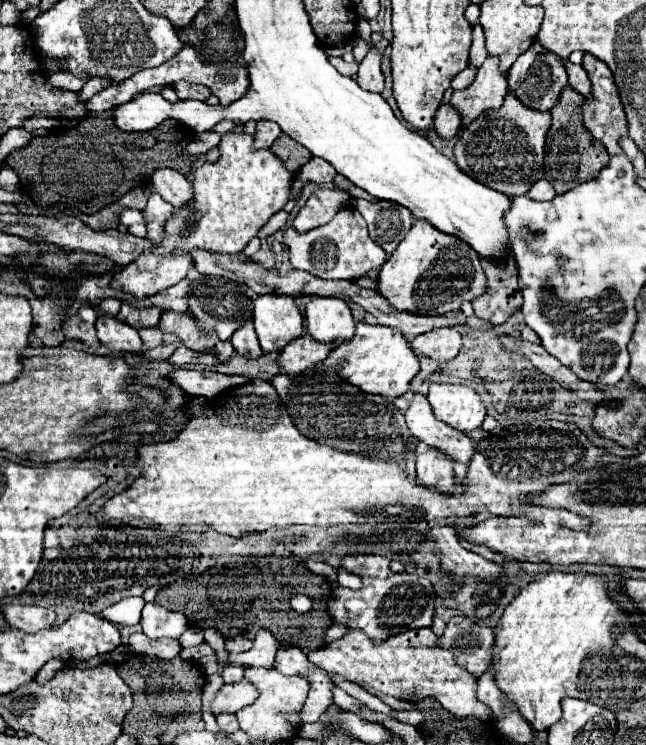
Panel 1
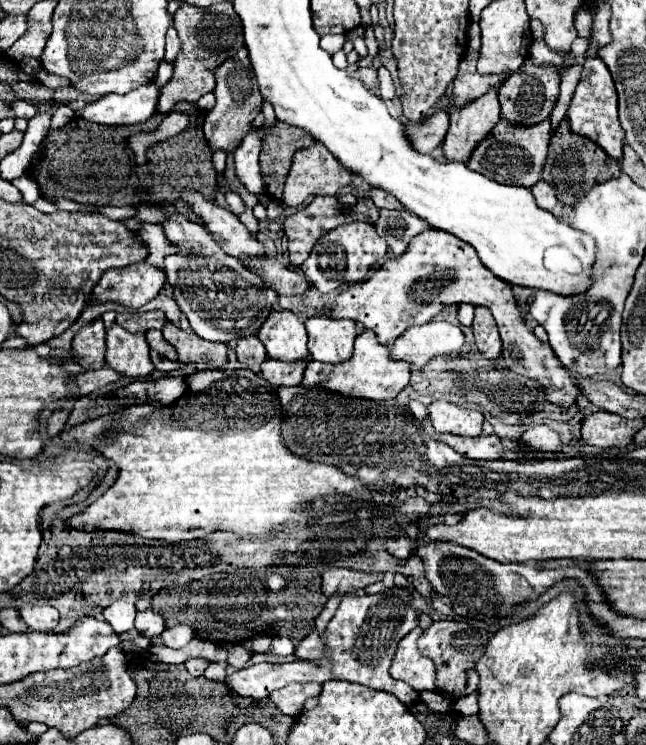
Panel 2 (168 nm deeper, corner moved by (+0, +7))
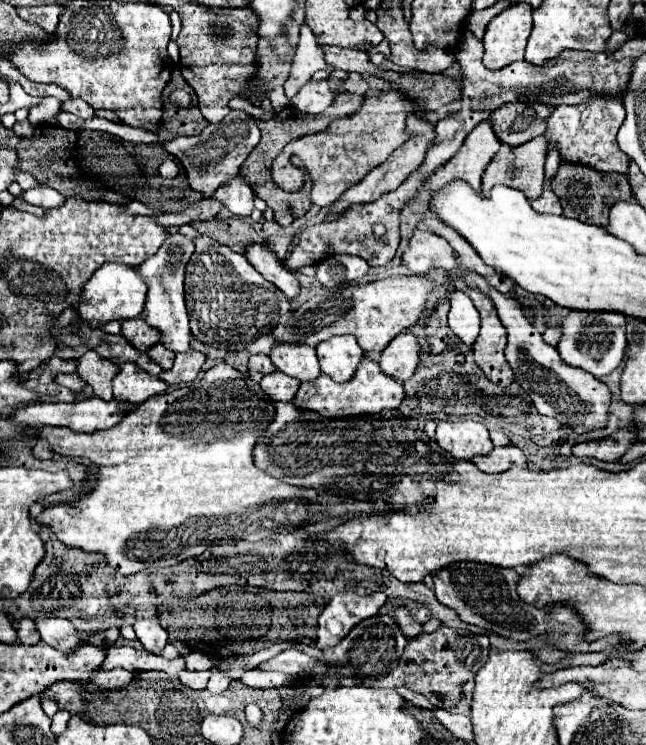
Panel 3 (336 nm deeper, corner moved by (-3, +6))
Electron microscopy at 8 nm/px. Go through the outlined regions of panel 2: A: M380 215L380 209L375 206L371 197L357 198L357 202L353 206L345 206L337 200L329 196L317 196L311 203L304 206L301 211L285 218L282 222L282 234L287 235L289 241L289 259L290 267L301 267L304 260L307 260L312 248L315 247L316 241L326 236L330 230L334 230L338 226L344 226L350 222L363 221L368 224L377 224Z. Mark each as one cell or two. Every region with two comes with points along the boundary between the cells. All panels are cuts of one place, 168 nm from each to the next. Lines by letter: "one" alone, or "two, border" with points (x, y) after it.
A: one

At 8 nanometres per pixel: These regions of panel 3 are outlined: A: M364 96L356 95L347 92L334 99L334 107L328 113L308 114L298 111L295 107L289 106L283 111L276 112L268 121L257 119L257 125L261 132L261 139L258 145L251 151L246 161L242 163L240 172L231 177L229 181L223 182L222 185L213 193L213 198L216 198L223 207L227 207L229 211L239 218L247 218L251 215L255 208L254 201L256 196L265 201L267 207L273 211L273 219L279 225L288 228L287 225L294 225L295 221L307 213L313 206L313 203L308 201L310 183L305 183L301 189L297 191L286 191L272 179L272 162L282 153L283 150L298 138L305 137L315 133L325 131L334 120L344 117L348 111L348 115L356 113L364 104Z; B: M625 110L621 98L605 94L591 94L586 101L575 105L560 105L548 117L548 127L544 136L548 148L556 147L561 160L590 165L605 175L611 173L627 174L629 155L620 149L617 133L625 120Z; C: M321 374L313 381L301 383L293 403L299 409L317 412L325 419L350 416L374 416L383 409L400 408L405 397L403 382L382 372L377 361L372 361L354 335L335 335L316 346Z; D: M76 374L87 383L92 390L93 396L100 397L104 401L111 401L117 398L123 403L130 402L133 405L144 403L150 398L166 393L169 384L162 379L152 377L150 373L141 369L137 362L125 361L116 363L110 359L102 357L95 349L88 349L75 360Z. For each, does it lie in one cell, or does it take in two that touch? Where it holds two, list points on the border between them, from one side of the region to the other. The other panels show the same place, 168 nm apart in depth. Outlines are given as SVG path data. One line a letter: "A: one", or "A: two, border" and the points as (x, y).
A: two, border (240, 172), (248, 179), (256, 195)
B: one
C: two, border (363, 354), (353, 374), (345, 381), (337, 381), (328, 374), (321, 373)
D: two, border (119, 364), (111, 380), (113, 397)

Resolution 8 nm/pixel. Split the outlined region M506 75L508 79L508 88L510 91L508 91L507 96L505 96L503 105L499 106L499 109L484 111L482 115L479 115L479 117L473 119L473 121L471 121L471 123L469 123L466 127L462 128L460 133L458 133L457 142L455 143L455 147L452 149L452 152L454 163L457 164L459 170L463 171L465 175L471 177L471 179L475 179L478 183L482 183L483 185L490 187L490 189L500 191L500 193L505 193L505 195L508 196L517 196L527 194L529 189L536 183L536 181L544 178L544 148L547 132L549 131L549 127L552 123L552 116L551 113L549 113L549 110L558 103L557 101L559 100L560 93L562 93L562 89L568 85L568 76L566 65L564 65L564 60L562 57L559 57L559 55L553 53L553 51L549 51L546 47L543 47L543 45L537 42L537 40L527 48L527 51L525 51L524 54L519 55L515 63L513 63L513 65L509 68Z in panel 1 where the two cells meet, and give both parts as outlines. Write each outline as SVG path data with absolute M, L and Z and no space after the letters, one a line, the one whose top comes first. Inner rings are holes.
M537 40L527 48L527 51L525 51L524 54L519 55L506 75L510 91L512 91L524 105L537 111L549 111L552 109L552 107L558 103L557 101L559 100L560 93L562 93L562 89L568 85L566 65L564 65L562 57L559 57L559 55L553 53L553 51L549 51L546 47L543 47Z
M508 91L503 105L499 109L484 111L458 133L457 142L453 147L453 160L459 170L490 189L505 195L525 195L536 181L544 178L544 148L547 132L552 116L549 111L532 110L524 105L512 91Z

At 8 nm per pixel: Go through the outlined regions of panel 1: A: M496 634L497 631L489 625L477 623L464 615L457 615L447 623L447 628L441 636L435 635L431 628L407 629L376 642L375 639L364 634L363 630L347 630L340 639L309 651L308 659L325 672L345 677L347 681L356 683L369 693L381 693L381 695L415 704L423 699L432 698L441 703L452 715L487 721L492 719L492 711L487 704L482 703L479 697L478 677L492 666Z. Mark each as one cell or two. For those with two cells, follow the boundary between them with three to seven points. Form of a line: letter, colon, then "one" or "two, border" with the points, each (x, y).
A: two, border (440, 636), (438, 643), (448, 649), (461, 666), (477, 677)

